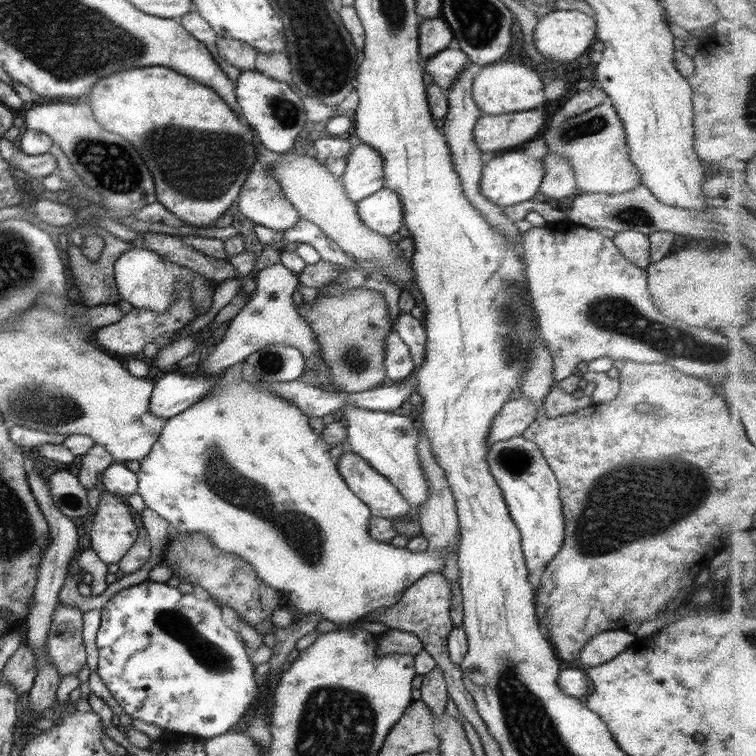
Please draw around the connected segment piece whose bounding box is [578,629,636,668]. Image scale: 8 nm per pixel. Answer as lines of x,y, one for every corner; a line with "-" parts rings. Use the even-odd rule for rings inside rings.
608,630
594,635
584,646
578,659
583,667
594,667
622,654
636,636
627,630

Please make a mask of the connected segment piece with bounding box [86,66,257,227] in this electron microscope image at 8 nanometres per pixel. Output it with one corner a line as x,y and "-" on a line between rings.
162,66
130,68
130,70
116,72
116,74
110,74
110,76
98,80
89,90
86,101
92,109
94,118
102,129
107,132
114,132
118,136
124,136
138,150
138,154
142,156
142,160
146,162
146,166
150,168
150,172
152,172
154,177
157,201
163,204
172,214
175,214
182,222
185,222
185,224
190,224
193,227
213,226
216,220
220,219
226,210
232,206
232,202
239,198
240,189
256,162
255,132
252,131
252,128
248,124
244,126
239,116
235,112
232,112
230,107
211,88
203,84
196,84
196,81

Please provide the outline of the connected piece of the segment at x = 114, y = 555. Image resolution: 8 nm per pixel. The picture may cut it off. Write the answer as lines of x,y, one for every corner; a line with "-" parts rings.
101,492
90,532
91,549
106,564
117,563
138,538
134,513
126,499

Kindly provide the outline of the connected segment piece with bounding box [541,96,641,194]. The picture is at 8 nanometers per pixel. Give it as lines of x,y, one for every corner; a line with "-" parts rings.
610,96
596,108
570,117
560,126
547,126
541,138
552,154
563,156
572,167
578,190
582,192
623,193
641,184
638,169
630,160
626,129

